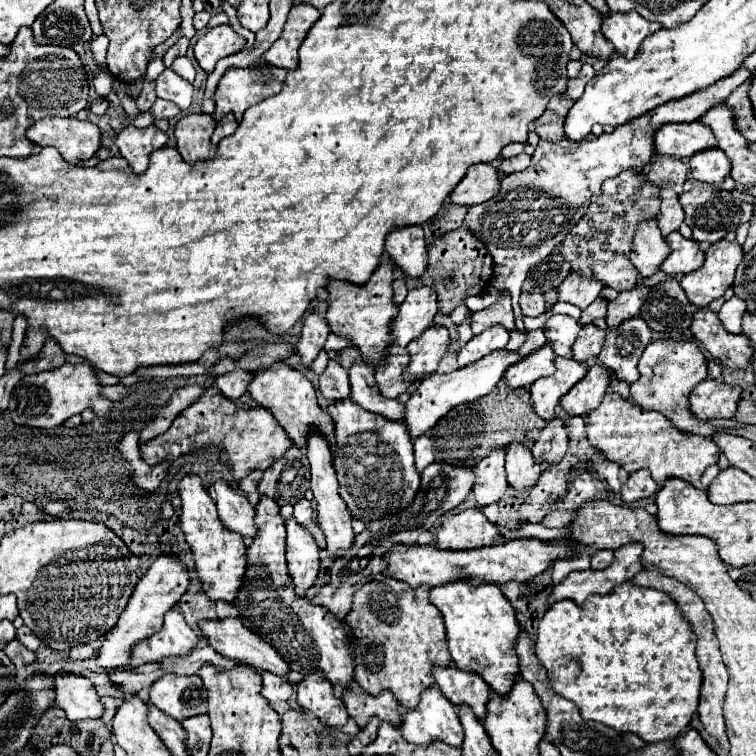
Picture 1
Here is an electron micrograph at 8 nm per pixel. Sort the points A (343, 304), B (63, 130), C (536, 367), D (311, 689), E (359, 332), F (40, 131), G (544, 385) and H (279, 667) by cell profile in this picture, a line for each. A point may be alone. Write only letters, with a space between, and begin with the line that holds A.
A E
B F
C
D
G
H

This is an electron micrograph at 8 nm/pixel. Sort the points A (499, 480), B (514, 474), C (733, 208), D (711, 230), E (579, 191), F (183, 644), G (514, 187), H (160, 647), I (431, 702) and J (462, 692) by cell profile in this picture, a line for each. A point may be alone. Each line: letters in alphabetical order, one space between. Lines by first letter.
A
B
C D
E G
F H
I
J

